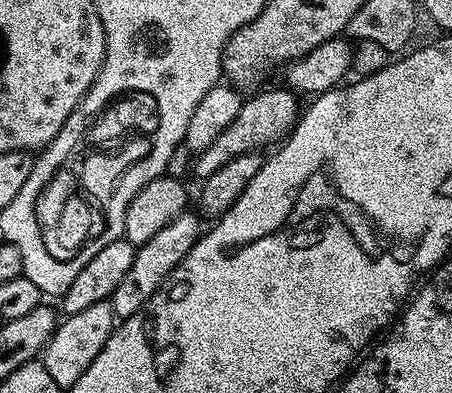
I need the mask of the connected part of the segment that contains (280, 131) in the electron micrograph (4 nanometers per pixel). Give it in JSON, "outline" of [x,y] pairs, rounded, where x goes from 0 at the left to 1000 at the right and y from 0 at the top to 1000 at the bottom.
{"outline":[[[584,221],[560,234],[527,282],[527,303],[518,303],[509,323],[500,323],[500,333],[491,333],[491,344],[482,344],[473,364],[465,364],[465,374],[456,374],[447,389],[431,392],[436,453],[449,455],[473,445],[473,435],[482,435],[491,415],[509,415],[509,405],[527,405],[527,394],[584,384],[591,369],[608,372],[626,361],[628,351],[646,336],[659,305],[657,239],[635,221],[593,224]]]}

